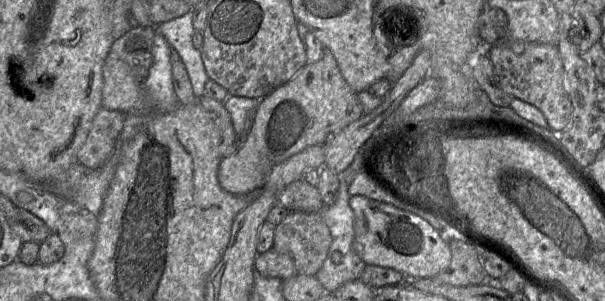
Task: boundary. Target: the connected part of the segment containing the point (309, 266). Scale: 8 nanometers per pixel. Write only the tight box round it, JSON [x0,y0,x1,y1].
[273,210,332,276]

